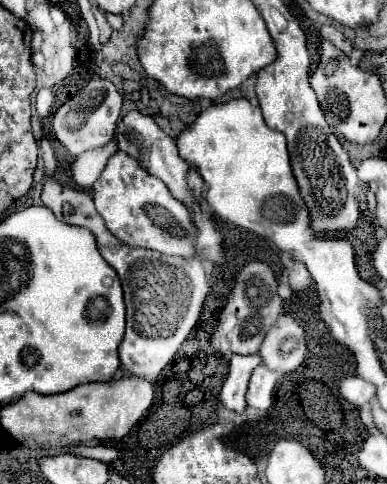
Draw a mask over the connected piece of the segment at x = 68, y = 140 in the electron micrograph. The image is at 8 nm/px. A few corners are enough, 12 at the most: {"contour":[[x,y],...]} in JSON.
{"contour":[[94,78],[52,116],[72,156],[114,138],[122,96]]}

